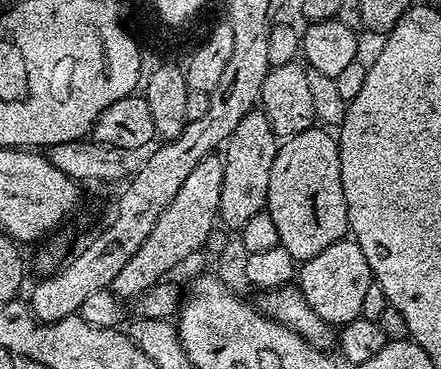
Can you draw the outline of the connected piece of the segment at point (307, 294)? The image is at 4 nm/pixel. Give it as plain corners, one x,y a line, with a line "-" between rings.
349,237
329,245
323,249
323,253
304,260
299,267
299,286
305,300
330,325
344,325
361,318
363,301
367,298
367,285
374,281
367,257
363,257
361,247

